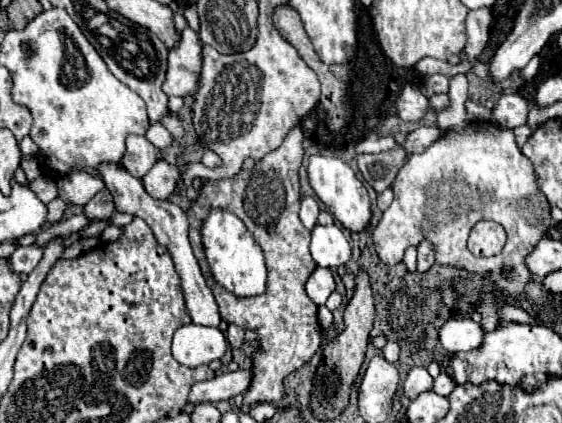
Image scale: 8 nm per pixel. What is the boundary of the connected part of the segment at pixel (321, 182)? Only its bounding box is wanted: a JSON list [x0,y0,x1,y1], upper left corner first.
[307,156,371,232]

